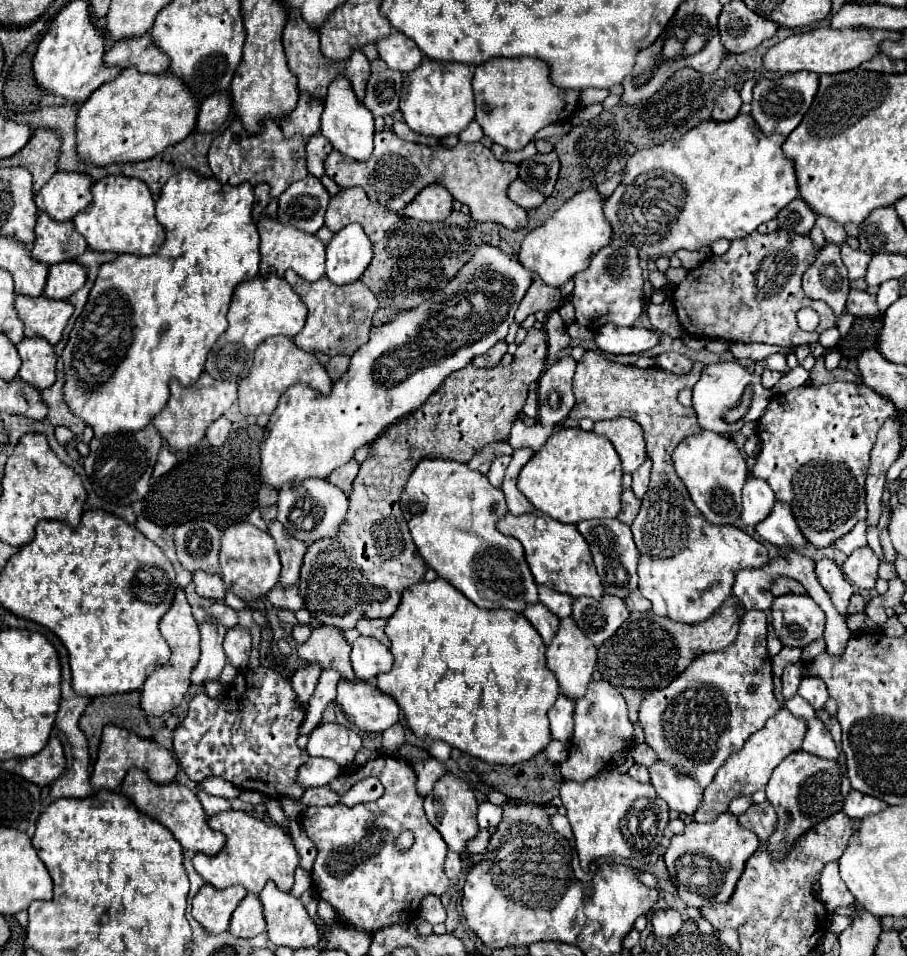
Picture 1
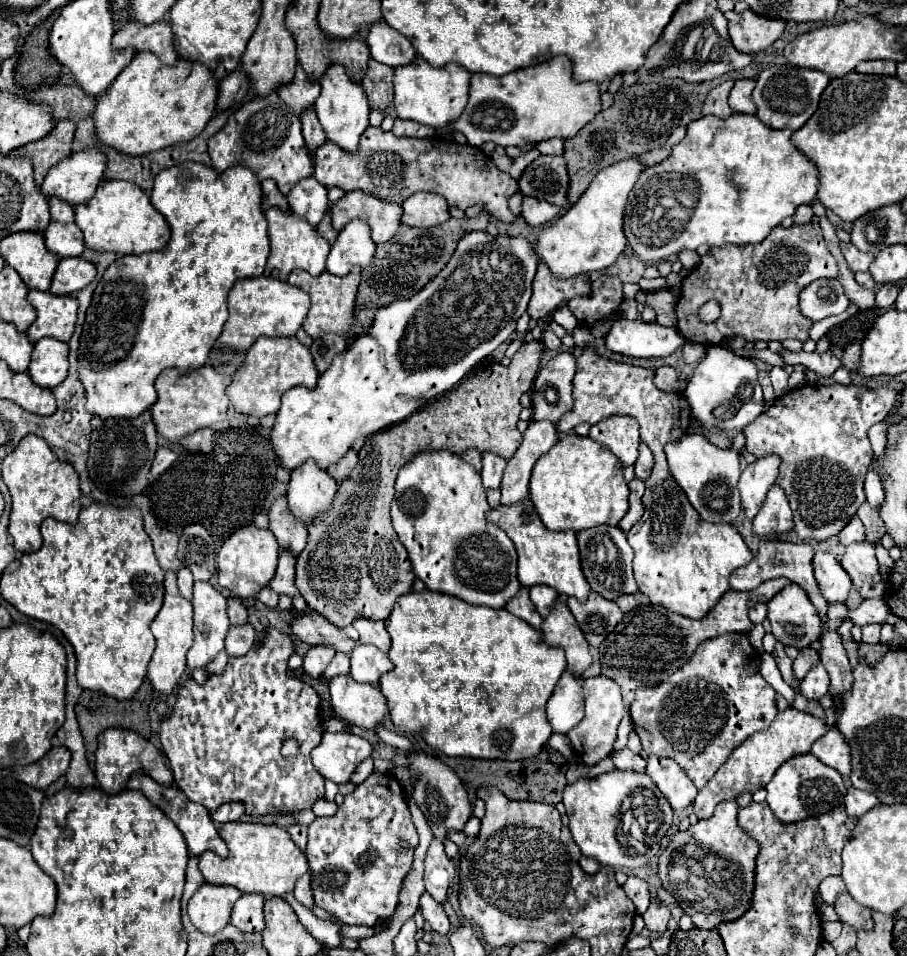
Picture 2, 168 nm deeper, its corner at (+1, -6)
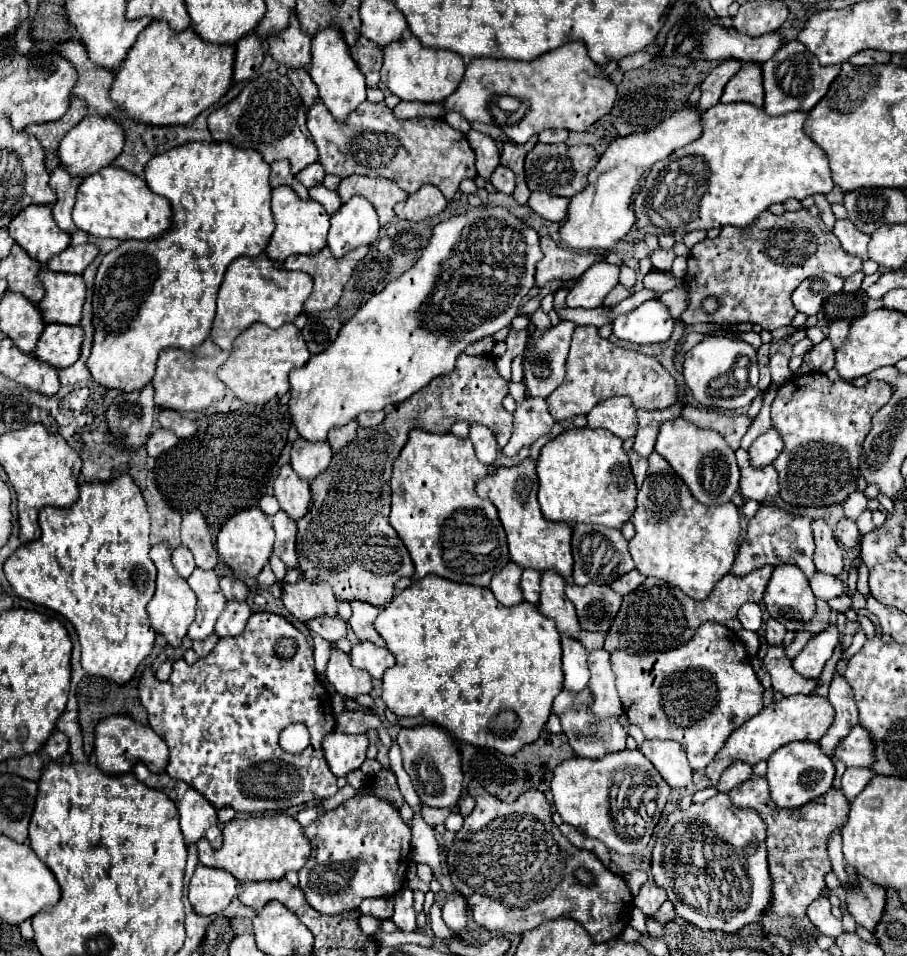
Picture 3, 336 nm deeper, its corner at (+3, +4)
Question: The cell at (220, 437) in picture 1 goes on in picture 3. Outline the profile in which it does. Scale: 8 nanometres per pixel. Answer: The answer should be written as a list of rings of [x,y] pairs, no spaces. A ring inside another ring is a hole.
[[[160,410],[158,422],[162,428],[174,432],[178,438],[190,438],[196,434],[196,422],[184,418],[182,414],[178,414],[174,410]]]

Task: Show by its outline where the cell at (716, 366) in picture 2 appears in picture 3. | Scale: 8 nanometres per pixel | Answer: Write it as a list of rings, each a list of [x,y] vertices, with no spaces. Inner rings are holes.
[[[708,336],[690,352],[686,352],[682,374],[694,400],[706,408],[744,408],[760,394],[756,350],[750,344],[728,336]]]

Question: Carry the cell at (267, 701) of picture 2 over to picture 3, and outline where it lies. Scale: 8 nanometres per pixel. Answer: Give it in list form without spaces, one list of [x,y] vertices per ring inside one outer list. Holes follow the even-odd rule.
[[[254,612],[252,618],[248,620],[248,634],[240,634],[240,636],[232,636],[232,638],[220,638],[220,642],[214,646],[214,650],[206,656],[206,658],[200,658],[196,664],[188,664],[186,660],[176,660],[174,666],[172,666],[172,674],[166,682],[158,682],[156,676],[154,676],[154,670],[148,668],[144,674],[142,674],[142,680],[140,680],[140,700],[148,712],[148,720],[150,720],[150,726],[152,730],[168,744],[170,748],[170,762],[168,762],[168,774],[170,778],[176,778],[176,780],[182,780],[190,786],[194,786],[214,808],[222,808],[222,806],[230,806],[234,808],[236,812],[248,812],[248,814],[254,814],[254,812],[264,812],[264,810],[288,810],[292,806],[298,806],[298,804],[316,804],[320,800],[326,800],[330,796],[336,794],[338,786],[336,786],[336,776],[328,770],[328,764],[324,762],[324,754],[322,754],[322,740],[324,736],[334,730],[336,722],[334,722],[334,710],[332,710],[332,702],[330,702],[330,694],[328,690],[322,686],[322,682],[318,680],[318,676],[314,674],[314,658],[312,658],[312,646],[308,644],[308,640],[304,638],[304,634],[300,630],[296,630],[286,618],[278,616],[278,614],[270,614],[270,612]],[[282,638],[292,638],[296,642],[296,654],[292,658],[278,658],[276,654],[276,648],[278,648],[278,642]],[[290,724],[304,724],[310,732],[310,746],[300,752],[300,754],[288,754],[280,748],[278,744],[278,738],[280,738],[280,732],[290,726]]]

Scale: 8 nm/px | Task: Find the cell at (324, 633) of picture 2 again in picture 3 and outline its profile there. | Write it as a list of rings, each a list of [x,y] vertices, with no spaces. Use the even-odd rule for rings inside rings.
[[[298,580],[296,584],[282,586],[282,602],[286,610],[300,622],[310,622],[318,616],[336,616],[336,596],[328,586],[308,584]]]

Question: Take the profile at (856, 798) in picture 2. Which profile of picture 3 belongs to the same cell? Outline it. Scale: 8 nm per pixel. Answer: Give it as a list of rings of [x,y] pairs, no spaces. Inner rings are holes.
[[[848,768],[842,776],[842,792],[848,798],[848,802],[852,802],[872,780],[872,772],[868,768]]]

